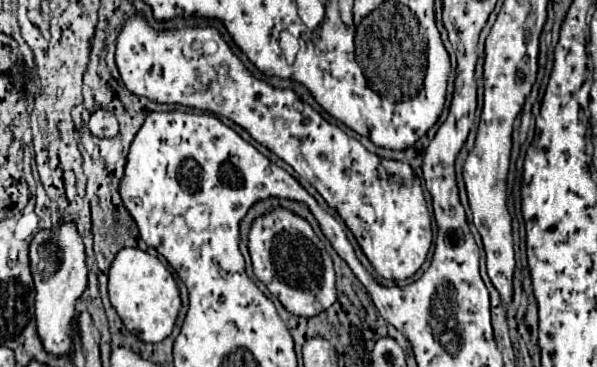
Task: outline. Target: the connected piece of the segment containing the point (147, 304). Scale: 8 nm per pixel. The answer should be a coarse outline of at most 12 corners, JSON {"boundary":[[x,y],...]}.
{"boundary":[[121,249],[109,297],[141,341],[171,335],[181,307],[157,257]]}

